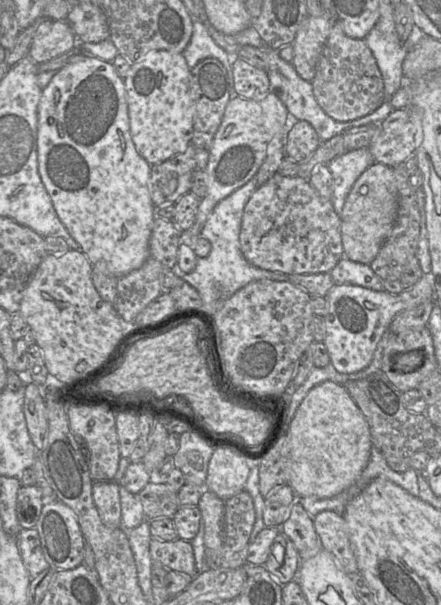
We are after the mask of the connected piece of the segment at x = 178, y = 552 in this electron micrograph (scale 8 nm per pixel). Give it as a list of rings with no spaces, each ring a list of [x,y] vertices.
[[[177,538],[174,541],[150,541],[150,556],[153,562],[160,562],[167,570],[177,571],[193,579],[197,574],[191,542]]]

